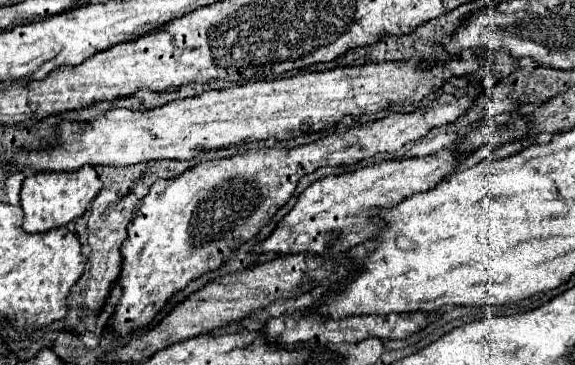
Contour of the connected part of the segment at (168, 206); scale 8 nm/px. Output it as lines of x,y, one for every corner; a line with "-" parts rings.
478,86
458,88
454,94
442,92
436,100
432,100
432,104
422,106
414,112
408,112
408,114
392,112
386,118
376,120
376,122
366,122
366,124
336,130
334,134
320,138
312,144
294,146
286,150
278,150
278,148
248,150
232,158
200,162
194,168
170,180
156,180
148,196
142,200
134,220
128,224
128,238
122,244
122,282
120,282
122,298
116,306
112,326
116,328
116,332
128,334
134,328
150,324
156,312
162,310
164,302
168,302
168,298
174,292
182,290
190,280
202,276
204,272
216,270
226,258
232,256
234,248
250,240
276,214
276,210
288,202
288,198
294,194
294,188
302,176
314,172
320,166
356,164
360,160
372,158
378,152
396,152
406,142
424,138
430,128
454,122
480,98
480,94
482,94
482,88

